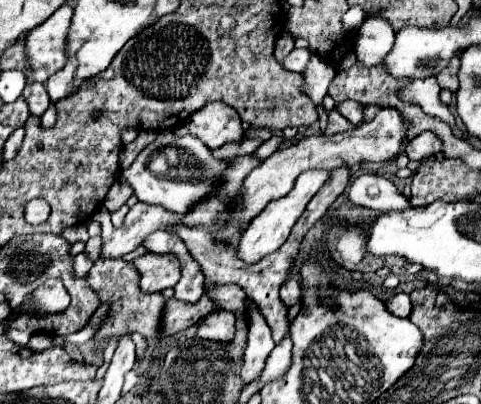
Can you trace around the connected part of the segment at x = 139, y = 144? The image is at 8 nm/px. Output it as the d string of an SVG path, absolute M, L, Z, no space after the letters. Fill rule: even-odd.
M139 132L139 136L137 136L131 144L123 146L121 156L119 156L119 164L121 164L121 168L123 168L123 170L129 168L131 162L135 160L135 156L137 156L137 154L147 146L147 144L151 144L155 138L157 138L155 132Z

